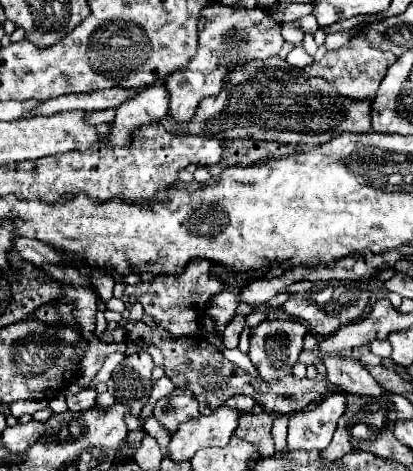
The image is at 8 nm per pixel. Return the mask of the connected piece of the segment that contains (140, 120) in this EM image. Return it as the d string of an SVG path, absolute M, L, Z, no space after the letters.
M156 82L136 96L128 98L116 108L116 120L112 122L110 146L124 146L130 142L130 132L146 122L158 122L170 108L170 94L164 82Z

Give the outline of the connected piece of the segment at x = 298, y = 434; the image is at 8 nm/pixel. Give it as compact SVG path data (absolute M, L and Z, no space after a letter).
M334 392L320 406L312 408L310 414L306 412L290 414L288 450L296 450L296 448L324 450L332 440L336 424L346 410L346 404L348 404L346 396L342 392Z

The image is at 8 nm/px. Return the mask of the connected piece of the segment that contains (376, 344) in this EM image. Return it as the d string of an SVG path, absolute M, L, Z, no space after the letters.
M374 340L372 344L370 344L370 350L374 352L374 354L378 354L380 358L390 358L390 354L392 354L392 346L390 346L390 342L388 340Z

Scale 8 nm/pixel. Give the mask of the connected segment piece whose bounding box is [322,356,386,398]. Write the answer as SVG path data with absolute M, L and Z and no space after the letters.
M330 356L322 360L326 366L328 380L338 386L348 396L368 396L368 398L380 398L386 394L370 376L370 372L352 358L338 358Z

